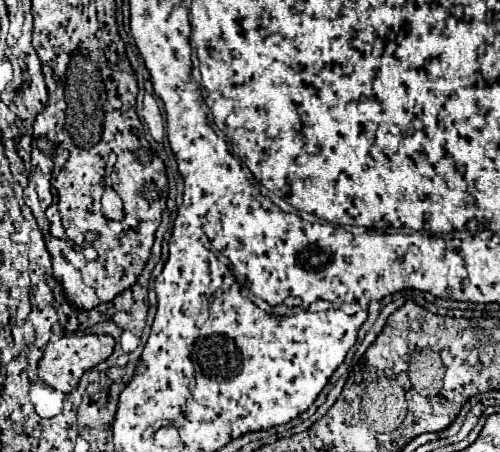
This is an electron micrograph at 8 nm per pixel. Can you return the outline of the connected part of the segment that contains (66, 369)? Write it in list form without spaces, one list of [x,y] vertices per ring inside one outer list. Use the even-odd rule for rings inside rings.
[[[68,335],[68,337],[58,337],[58,339],[52,339],[46,349],[44,349],[44,355],[38,363],[38,377],[62,391],[62,393],[70,393],[72,389],[76,389],[82,373],[86,369],[92,369],[94,365],[98,365],[100,361],[106,361],[112,351],[114,351],[114,337],[112,335]]]

